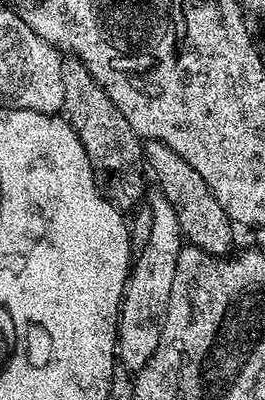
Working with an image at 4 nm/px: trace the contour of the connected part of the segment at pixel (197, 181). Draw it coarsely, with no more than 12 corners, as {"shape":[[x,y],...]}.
{"shape":[[169,146],[144,165],[184,239],[211,256],[234,249],[234,221],[197,170]]}

